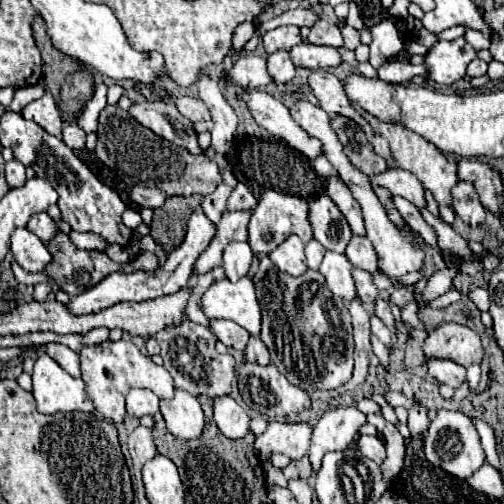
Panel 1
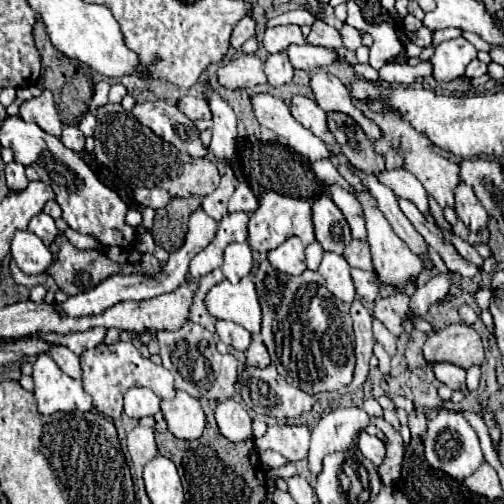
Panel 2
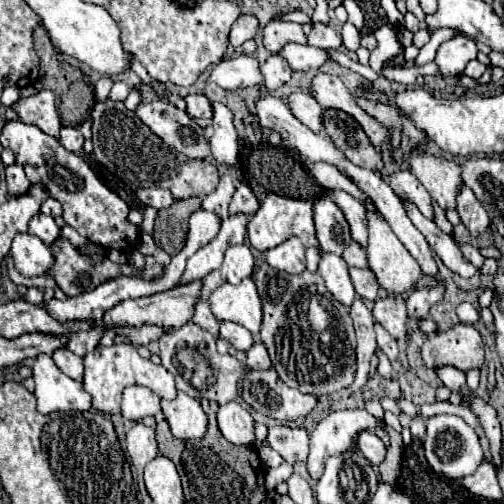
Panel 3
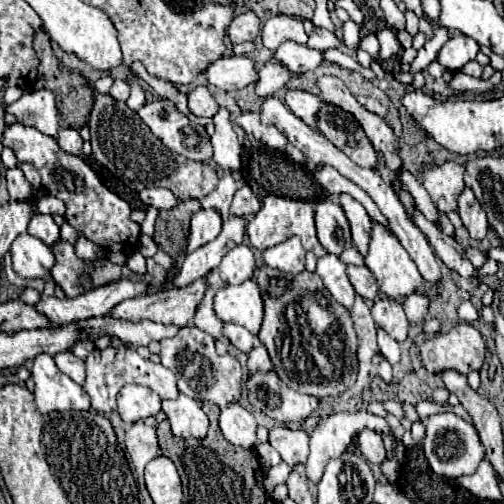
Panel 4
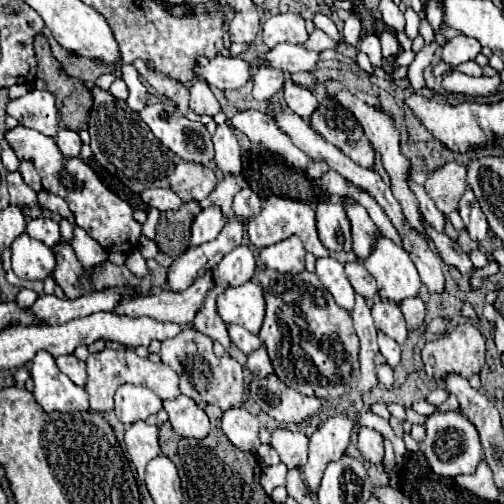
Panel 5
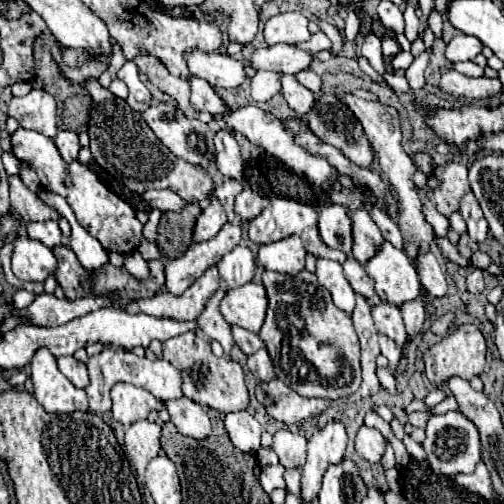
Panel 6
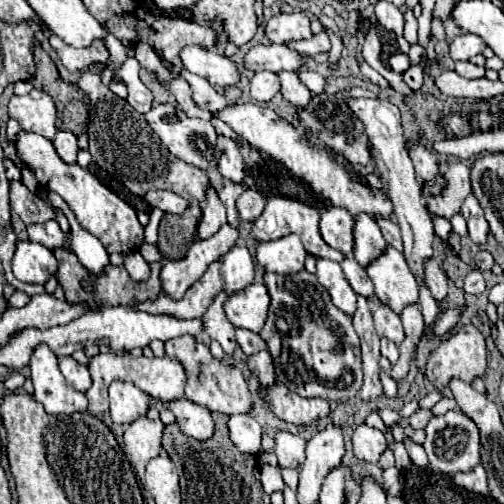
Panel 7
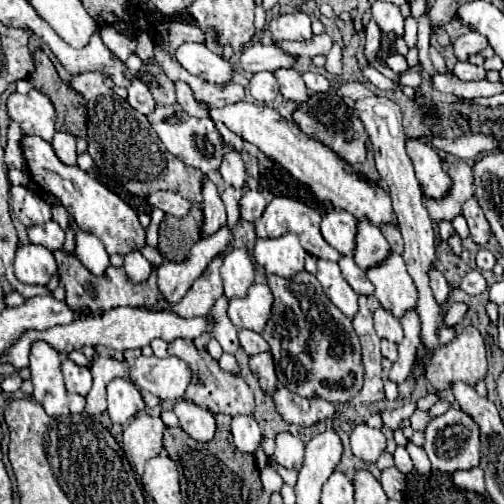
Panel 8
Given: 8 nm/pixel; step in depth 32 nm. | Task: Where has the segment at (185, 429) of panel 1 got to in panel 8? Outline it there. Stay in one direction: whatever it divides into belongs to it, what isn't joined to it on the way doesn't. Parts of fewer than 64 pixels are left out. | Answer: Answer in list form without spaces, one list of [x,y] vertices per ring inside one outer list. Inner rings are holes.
[[[178,400],[174,404],[174,414],[180,420],[180,428],[192,436],[198,442],[208,442],[214,436],[216,424],[214,424],[214,416],[212,412],[208,412],[206,408],[196,406],[190,400]]]

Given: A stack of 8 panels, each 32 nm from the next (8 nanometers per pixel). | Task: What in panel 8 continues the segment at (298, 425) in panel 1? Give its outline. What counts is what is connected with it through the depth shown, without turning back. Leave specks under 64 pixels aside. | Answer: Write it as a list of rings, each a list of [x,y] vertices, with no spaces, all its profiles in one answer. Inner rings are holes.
[[[280,432],[276,436],[276,452],[274,458],[280,466],[290,470],[300,470],[304,462],[304,442],[290,432]]]

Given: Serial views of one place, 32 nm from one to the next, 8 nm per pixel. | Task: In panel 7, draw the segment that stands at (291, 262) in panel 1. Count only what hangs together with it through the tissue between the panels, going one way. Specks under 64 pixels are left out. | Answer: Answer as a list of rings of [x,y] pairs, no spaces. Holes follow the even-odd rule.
[[[288,234],[272,242],[260,242],[256,250],[258,264],[262,264],[268,272],[284,276],[304,270],[304,258],[306,250],[296,234]]]

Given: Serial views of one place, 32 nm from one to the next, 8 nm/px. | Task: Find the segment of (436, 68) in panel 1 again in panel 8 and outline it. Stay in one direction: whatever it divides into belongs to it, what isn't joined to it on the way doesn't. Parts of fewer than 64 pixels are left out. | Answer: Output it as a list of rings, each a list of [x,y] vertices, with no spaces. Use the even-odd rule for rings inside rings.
[[[466,32],[466,34],[462,34],[460,38],[456,38],[452,42],[452,50],[454,50],[458,60],[468,60],[470,56],[478,54],[486,46],[488,46],[488,42],[478,32]]]

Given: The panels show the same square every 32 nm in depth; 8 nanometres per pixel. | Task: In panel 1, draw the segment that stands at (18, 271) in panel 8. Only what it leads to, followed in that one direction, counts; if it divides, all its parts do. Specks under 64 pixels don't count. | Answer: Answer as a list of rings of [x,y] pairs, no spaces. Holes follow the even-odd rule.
[[[16,228],[12,232],[10,250],[14,254],[14,260],[28,272],[40,272],[52,260],[40,238],[26,228]]]

